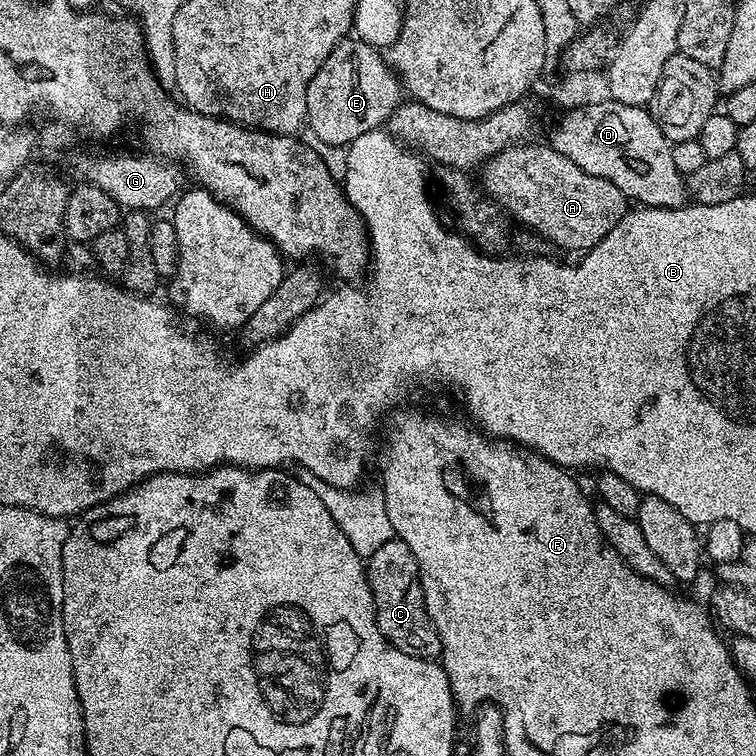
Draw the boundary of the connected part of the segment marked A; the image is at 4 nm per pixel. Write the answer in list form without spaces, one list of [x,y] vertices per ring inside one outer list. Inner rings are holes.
[[[532,143],[513,144],[493,160],[487,160],[478,172],[484,191],[509,217],[517,216],[526,227],[568,252],[583,254],[598,246],[630,211],[628,197],[614,182],[586,174],[582,166],[574,166],[570,158],[558,154],[547,143]]]

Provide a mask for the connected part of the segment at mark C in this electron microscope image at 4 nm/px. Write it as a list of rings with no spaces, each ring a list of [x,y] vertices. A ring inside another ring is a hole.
[[[393,538],[367,557],[366,571],[376,607],[378,630],[382,630],[384,637],[402,650],[402,654],[436,660],[440,655],[440,635],[426,610],[424,591],[420,585],[420,567],[414,558],[414,550],[410,550],[406,542]]]

